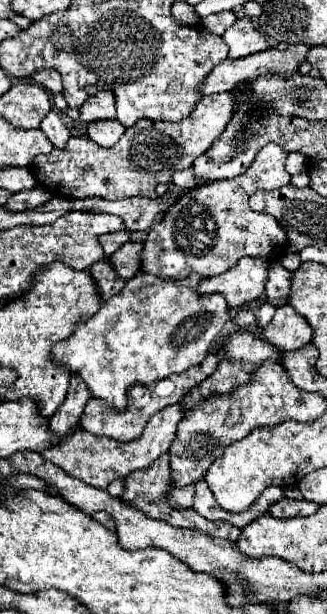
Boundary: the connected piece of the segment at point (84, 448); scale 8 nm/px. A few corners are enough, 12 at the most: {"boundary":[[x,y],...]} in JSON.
{"boundary":[[179,404],[131,442],[75,430],[43,450],[69,476],[105,490],[149,468],[175,440]]}

